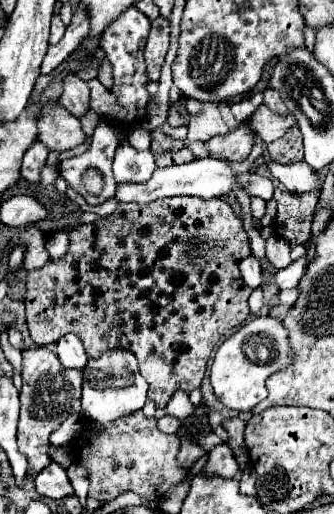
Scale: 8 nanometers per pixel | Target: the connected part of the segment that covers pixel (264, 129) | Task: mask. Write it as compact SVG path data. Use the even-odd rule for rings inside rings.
M259 105L253 115L247 117L249 127L263 139L263 141L275 141L279 139L289 127L295 125L293 115L287 117L279 117L275 113L271 113L265 105Z

